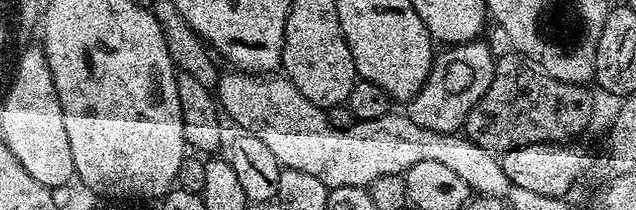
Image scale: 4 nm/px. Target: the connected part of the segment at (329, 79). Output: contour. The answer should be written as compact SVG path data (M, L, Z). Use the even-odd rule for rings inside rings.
M287 17L285 21L282 74L291 80L291 84L301 93L301 97L309 97L313 105L324 109L344 106L357 78L349 45L346 41L341 41L341 36L341 21L338 17Z

